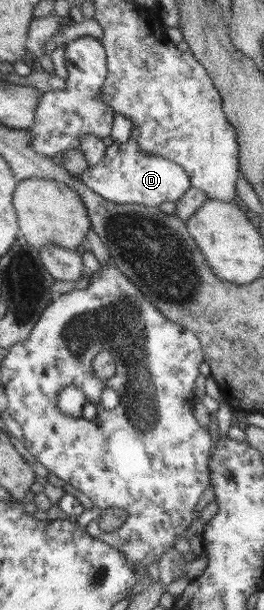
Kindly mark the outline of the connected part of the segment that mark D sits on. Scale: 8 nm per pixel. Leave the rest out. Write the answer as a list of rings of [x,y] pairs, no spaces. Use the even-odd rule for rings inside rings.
[[[132,122],[131,139],[125,143],[108,141],[103,159],[79,176],[80,180],[103,199],[115,203],[140,203],[159,207],[165,201],[176,201],[192,186],[189,176],[178,163],[144,152],[138,144],[139,129]]]

